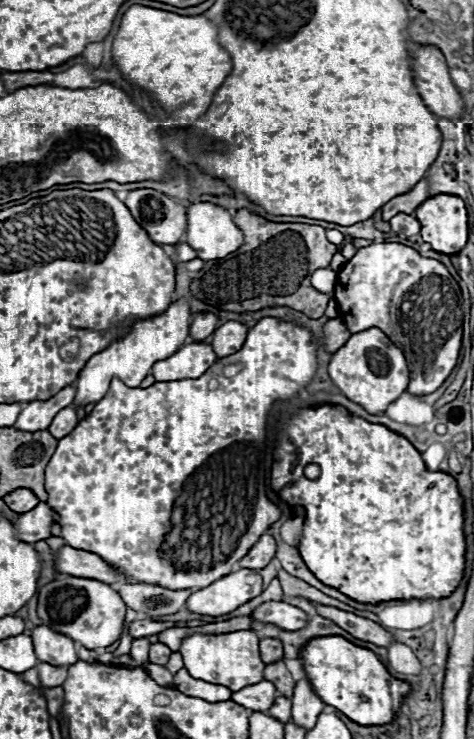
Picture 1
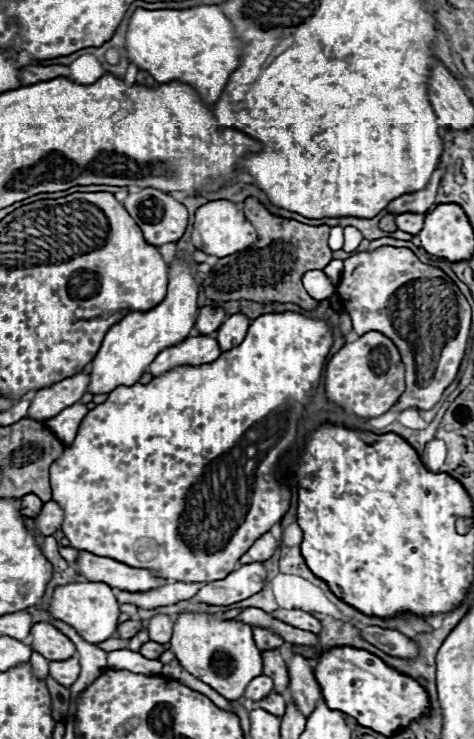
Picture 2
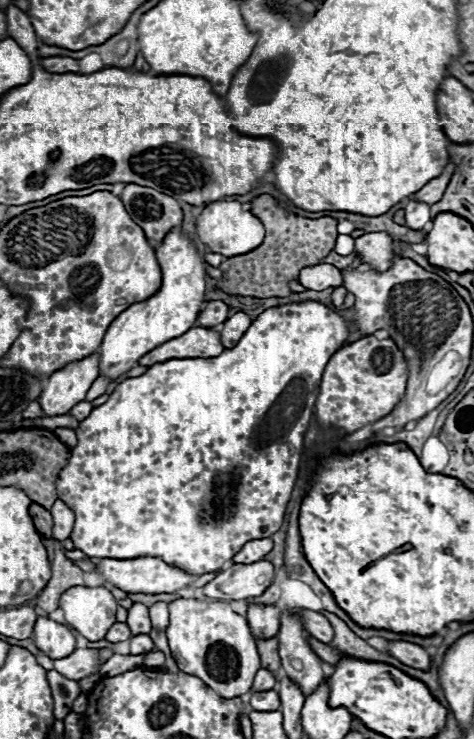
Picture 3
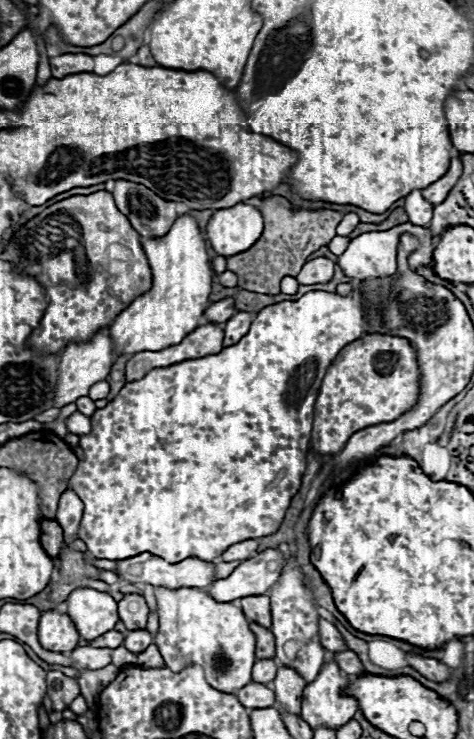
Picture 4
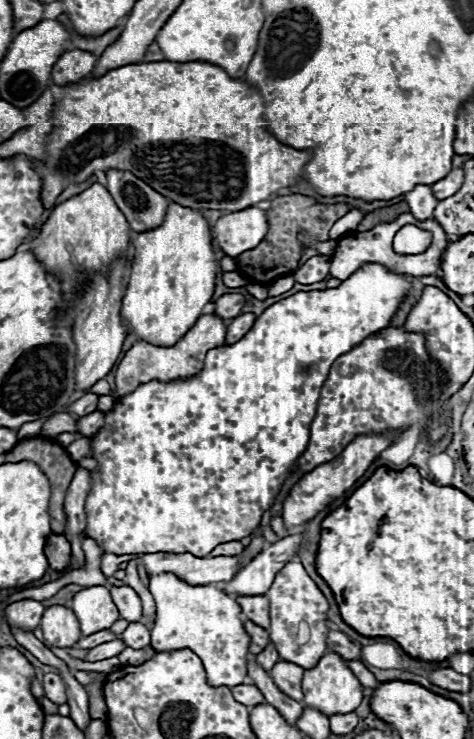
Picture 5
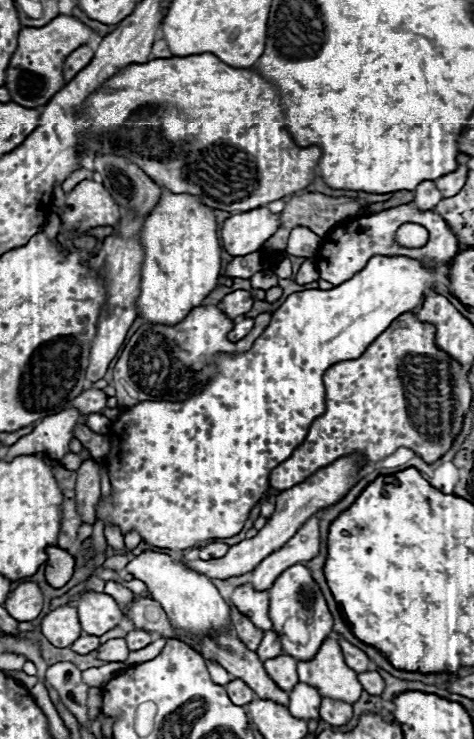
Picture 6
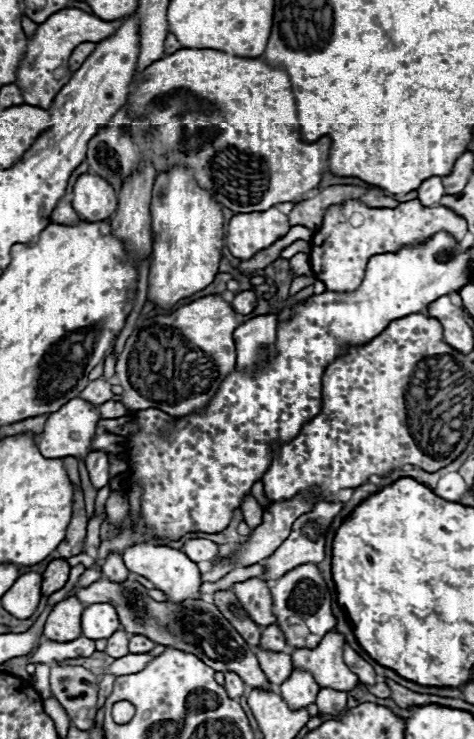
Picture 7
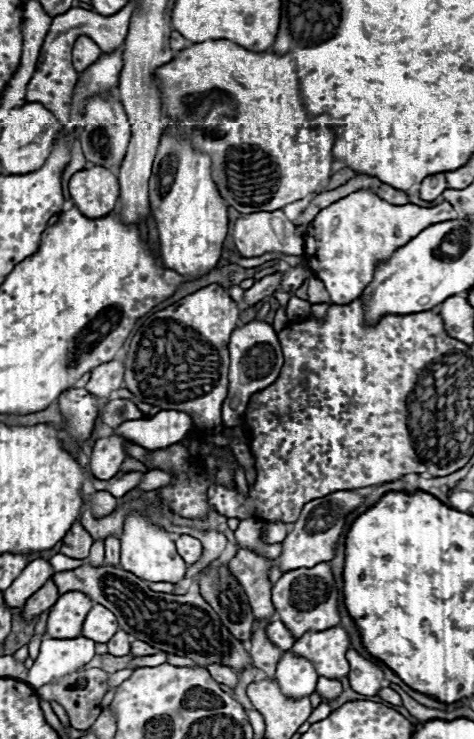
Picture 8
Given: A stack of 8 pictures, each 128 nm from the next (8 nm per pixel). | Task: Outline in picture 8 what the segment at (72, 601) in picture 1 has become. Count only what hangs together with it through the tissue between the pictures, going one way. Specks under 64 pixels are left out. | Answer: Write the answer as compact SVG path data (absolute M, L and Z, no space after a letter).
M94 604L84 620L82 636L90 638L94 642L108 642L116 632L118 632L116 616L108 608Z

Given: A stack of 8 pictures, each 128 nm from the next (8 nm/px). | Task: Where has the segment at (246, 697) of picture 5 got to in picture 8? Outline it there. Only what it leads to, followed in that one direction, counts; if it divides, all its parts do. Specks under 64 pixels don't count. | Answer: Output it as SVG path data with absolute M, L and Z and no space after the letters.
M214 664L214 666L208 666L208 670L210 670L210 674L212 674L212 678L214 678L216 682L226 684L226 686L230 686L232 690L236 688L236 684L238 684L238 674L236 674L234 670L230 670L228 666L218 666L218 664Z

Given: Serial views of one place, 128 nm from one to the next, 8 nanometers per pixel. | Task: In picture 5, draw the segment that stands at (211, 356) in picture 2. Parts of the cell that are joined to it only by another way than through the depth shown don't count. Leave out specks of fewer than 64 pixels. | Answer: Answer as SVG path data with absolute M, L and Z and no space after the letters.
M202 314L198 318L198 322L186 332L186 336L172 348L164 348L164 346L154 346L148 342L136 342L126 356L122 358L122 362L118 364L116 370L116 394L130 394L130 390L136 390L140 384L146 384L154 378L162 380L162 382L170 382L174 378L188 378L194 376L198 370L202 370L202 362L208 350L224 346L224 336L226 336L226 324L222 318L214 316L214 314Z

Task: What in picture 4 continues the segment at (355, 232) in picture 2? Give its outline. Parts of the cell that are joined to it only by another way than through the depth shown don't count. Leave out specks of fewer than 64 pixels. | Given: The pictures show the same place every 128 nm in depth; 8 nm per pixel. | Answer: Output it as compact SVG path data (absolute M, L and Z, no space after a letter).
M334 236L332 242L328 244L328 248L330 248L330 252L334 252L336 256L340 256L342 252L348 248L348 244L350 244L350 238L346 238L346 236Z

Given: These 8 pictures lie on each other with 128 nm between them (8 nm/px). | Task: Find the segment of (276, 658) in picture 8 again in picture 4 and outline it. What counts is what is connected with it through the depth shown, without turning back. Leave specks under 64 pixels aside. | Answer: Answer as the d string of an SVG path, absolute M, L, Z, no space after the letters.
M286 666L278 668L278 674L274 678L276 702L282 704L288 714L300 714L300 700L304 686L306 682L296 670L286 670Z

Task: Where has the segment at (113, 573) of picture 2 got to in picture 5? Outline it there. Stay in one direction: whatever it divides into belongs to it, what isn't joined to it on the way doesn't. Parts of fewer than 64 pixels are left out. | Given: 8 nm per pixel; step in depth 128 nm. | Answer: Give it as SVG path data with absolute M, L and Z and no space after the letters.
M142 554L138 558L146 574L170 572L180 580L192 586L204 586L214 582L228 582L242 568L240 556L216 556L216 558L198 558L192 554Z

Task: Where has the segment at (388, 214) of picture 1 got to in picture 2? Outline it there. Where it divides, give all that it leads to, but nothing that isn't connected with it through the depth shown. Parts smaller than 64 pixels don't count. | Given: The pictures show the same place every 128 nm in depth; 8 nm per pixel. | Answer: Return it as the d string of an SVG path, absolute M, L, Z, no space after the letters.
M438 168L434 170L430 182L418 190L418 192L412 192L412 194L402 194L400 198L392 200L388 206L386 206L386 212L388 214L402 214L402 212L414 212L414 214L424 214L428 212L432 206L434 206L434 198L436 198L436 190L438 190L438 184L440 184L440 178L444 176L444 170Z

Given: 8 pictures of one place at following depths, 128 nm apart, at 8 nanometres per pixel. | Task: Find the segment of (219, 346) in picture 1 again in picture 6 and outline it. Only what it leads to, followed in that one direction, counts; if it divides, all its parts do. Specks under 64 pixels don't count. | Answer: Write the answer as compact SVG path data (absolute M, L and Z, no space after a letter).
M244 318L242 322L234 324L234 328L228 332L228 340L230 340L230 342L242 340L242 338L252 330L252 326L254 326L254 318Z

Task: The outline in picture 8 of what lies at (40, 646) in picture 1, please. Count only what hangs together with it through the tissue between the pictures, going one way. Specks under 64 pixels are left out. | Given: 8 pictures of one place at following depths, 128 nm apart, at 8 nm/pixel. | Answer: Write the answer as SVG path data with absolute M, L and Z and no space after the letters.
M66 592L52 606L46 632L50 638L76 638L82 632L82 622L90 612L90 598L82 592Z

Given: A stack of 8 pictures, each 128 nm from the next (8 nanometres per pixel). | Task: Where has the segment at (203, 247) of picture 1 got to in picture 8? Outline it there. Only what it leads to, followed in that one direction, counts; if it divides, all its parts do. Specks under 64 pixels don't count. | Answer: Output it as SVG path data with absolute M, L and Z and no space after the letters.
M282 210L254 212L240 216L234 224L234 246L240 256L252 258L266 252L284 252L302 256L304 240L296 236L294 224L284 216Z

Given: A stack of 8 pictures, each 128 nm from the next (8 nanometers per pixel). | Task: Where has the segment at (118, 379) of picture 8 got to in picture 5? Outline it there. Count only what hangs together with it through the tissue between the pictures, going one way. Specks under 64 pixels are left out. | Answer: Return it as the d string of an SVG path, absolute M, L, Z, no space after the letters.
M88 392L70 406L70 412L74 412L76 416L86 416L90 412L96 412L96 404L98 404L98 396Z

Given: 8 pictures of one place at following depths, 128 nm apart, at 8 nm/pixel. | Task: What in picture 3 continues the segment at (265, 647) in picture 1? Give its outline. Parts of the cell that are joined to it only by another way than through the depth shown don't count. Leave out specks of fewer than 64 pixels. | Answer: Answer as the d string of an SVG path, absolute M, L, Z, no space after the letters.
M250 604L248 608L248 624L252 628L254 638L274 638L280 630L280 612L276 606L258 606Z

